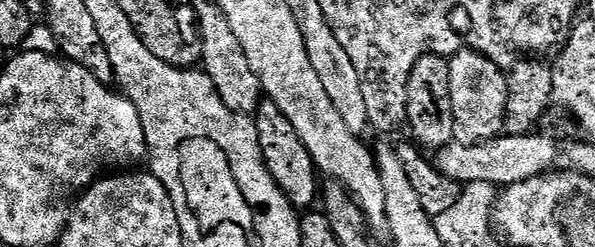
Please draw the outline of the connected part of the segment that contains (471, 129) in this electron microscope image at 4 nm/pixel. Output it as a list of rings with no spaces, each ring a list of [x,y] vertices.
[[[460,49],[457,53],[453,53],[448,61],[448,70],[450,71],[450,107],[454,115],[454,138],[459,144],[474,145],[481,141],[493,140],[504,133],[504,116],[506,115],[506,103],[508,102],[508,78],[505,70],[500,70],[501,66],[495,61],[491,61],[489,57],[484,57],[475,49]]]

